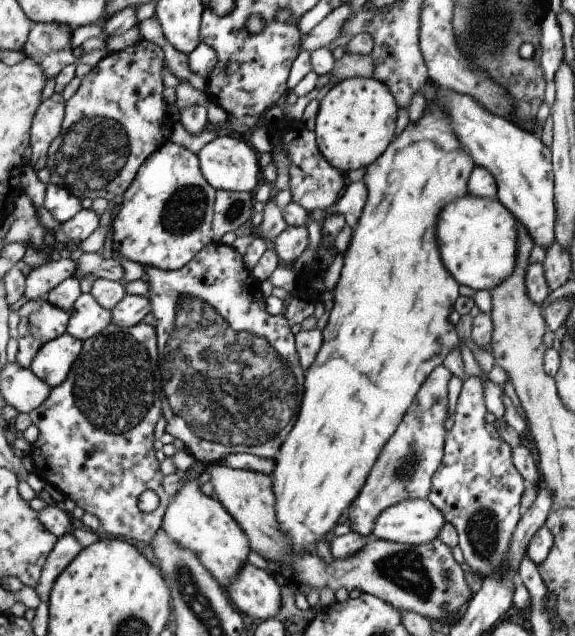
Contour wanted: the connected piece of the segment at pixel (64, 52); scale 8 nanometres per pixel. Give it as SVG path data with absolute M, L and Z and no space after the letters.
M58 22L36 23L30 28L22 51L40 65L46 81L55 78L67 64L77 62L70 43L72 30L75 28Z

